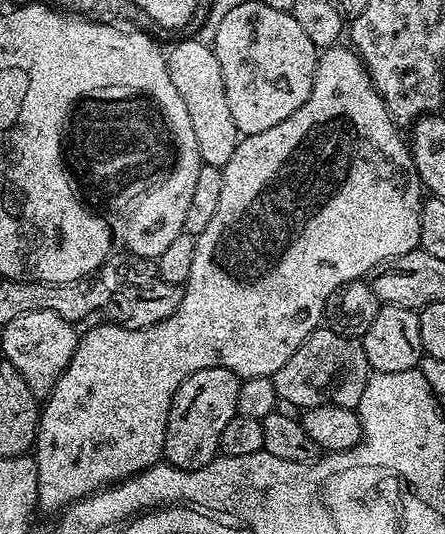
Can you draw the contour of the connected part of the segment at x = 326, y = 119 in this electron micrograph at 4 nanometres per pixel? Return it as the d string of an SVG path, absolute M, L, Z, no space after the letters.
M336 44L326 47L318 55L315 63L315 79L309 92L309 100L289 116L289 120L281 120L281 124L273 124L273 128L265 128L265 132L257 132L240 137L233 156L229 156L229 164L221 167L221 201L217 204L217 212L213 220L209 220L209 228L194 239L195 251L191 254L191 267L187 270L187 287L181 290L179 307L167 318L160 318L153 326L128 328L127 326L95 326L79 339L79 346L73 352L73 360L65 368L65 372L57 380L57 384L46 395L39 415L39 430L35 433L33 457L37 464L37 496L38 509L62 512L72 503L78 502L100 490L132 478L150 466L160 465L163 458L163 441L167 427L167 413L171 407L177 388L193 372L201 368L229 368L241 380L244 378L269 378L301 348L301 344L313 331L320 329L324 321L326 301L339 286L347 282L357 281L371 273L374 266L393 260L397 256L405 256L405 252L420 249L421 236L420 209L425 201L425 190L419 180L419 173L413 164L411 147L408 139L399 130L394 118L385 108L377 88L371 83L367 66L359 59L359 55L347 44Z

